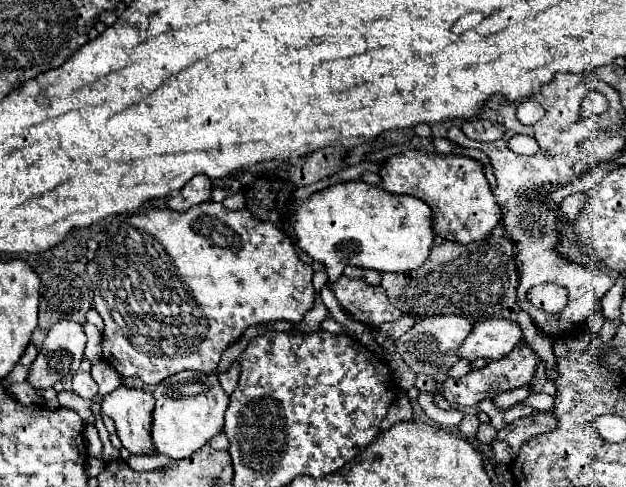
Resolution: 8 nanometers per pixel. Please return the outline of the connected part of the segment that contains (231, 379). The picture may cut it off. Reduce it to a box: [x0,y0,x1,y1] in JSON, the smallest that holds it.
[218,362,240,394]

